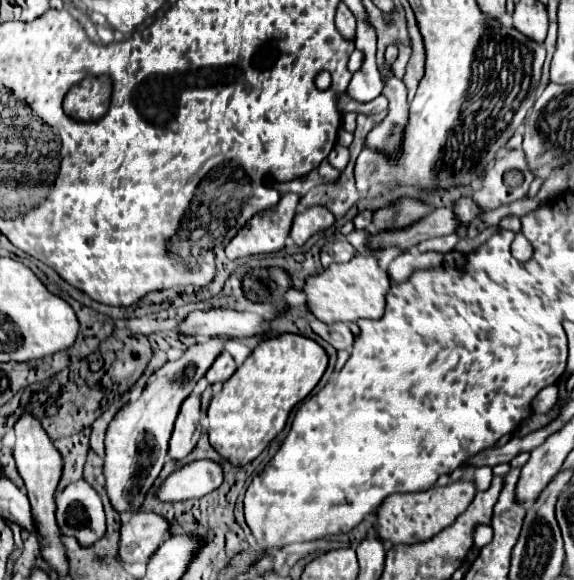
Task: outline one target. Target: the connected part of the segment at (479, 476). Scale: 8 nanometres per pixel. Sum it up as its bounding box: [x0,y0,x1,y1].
[474,466,493,490]

